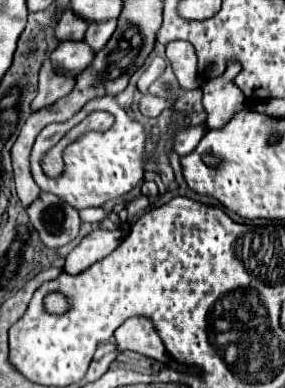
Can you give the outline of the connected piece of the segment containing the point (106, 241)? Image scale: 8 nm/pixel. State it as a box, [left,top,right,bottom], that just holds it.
[64,230,124,274]

